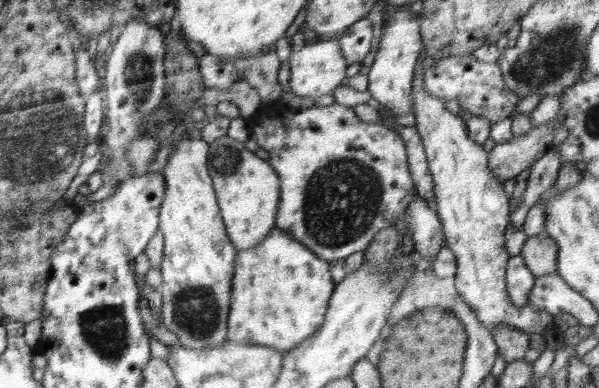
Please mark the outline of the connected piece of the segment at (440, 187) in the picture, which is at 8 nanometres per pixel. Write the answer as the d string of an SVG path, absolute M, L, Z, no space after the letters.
M422 50L416 61L412 82L415 127L433 178L444 246L455 254L457 260L454 276L457 294L472 307L478 321L490 332L498 325L510 325L528 334L545 332L553 324L553 317L546 312L531 310L533 307L530 304L514 306L507 294L505 274L510 256L506 250L504 232L510 220L510 198L504 191L503 183L488 167L489 153L468 137L467 122L448 111L444 100L425 90L424 74L428 63L429 59Z

